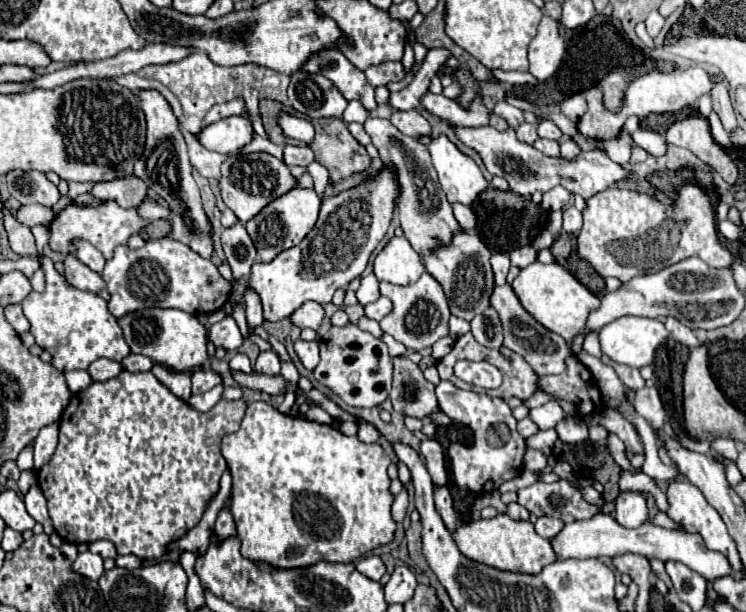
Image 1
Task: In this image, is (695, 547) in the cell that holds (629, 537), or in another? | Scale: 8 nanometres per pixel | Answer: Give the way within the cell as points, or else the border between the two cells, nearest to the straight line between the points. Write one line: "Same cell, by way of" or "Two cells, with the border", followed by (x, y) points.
Same cell, by way of (662, 539)

